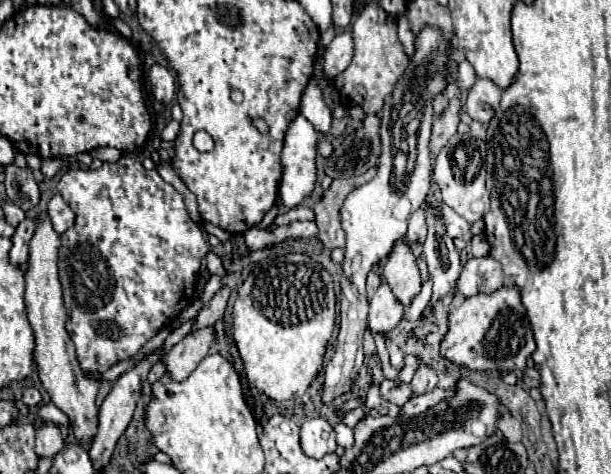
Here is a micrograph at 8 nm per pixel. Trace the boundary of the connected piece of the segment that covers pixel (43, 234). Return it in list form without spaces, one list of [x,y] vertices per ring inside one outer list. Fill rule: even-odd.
[[[41,218],[41,224],[33,236],[33,240],[29,242],[29,264],[27,264],[27,274],[25,274],[25,306],[27,306],[27,314],[29,314],[29,324],[33,328],[35,334],[35,362],[39,368],[39,378],[43,388],[47,390],[47,394],[51,396],[51,402],[61,408],[73,426],[73,432],[77,436],[77,440],[83,442],[91,442],[91,438],[97,432],[97,406],[95,406],[95,396],[97,390],[101,388],[103,382],[113,382],[115,378],[119,378],[123,372],[127,372],[129,368],[135,366],[135,362],[139,358],[143,358],[145,354],[149,354],[157,347],[161,346],[170,334],[167,327],[161,329],[151,340],[149,340],[133,358],[123,360],[121,364],[109,368],[107,374],[103,374],[97,380],[87,378],[75,358],[75,346],[65,330],[65,320],[67,320],[67,312],[63,306],[63,298],[61,298],[61,282],[57,278],[57,250],[61,246],[59,234],[51,228],[49,218]]]

